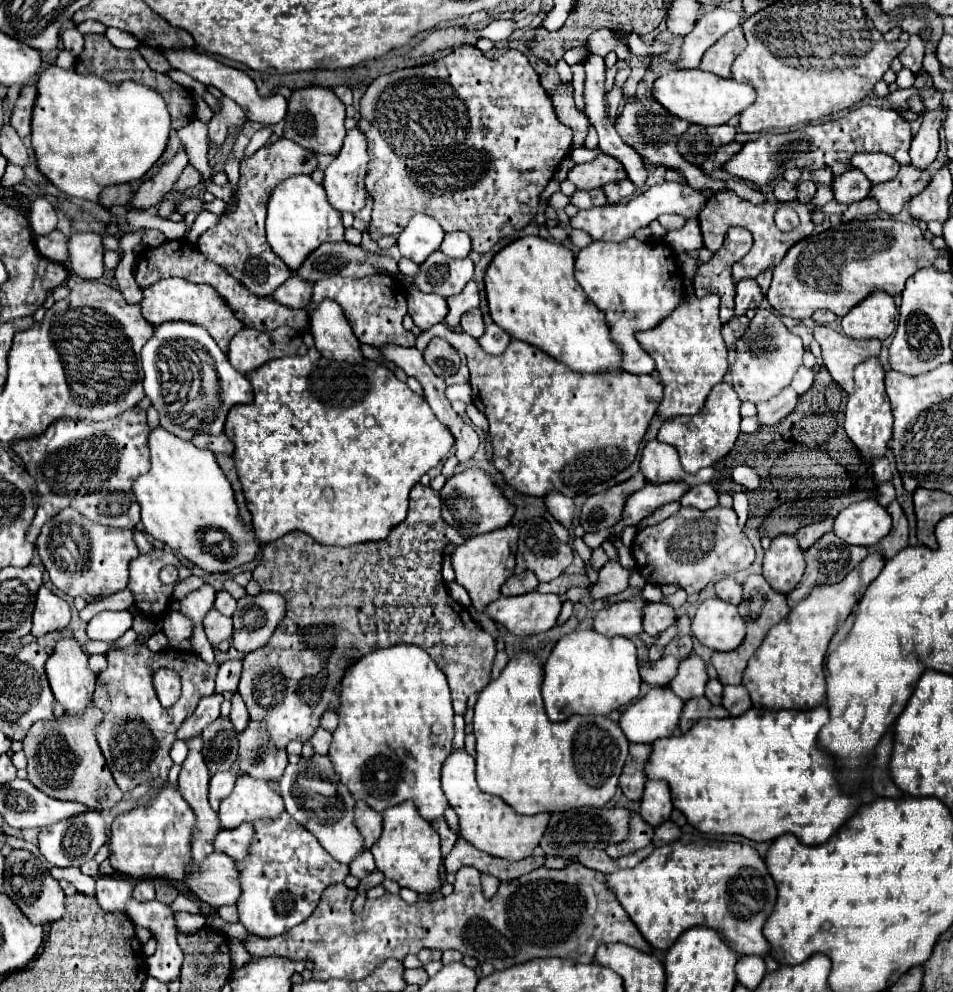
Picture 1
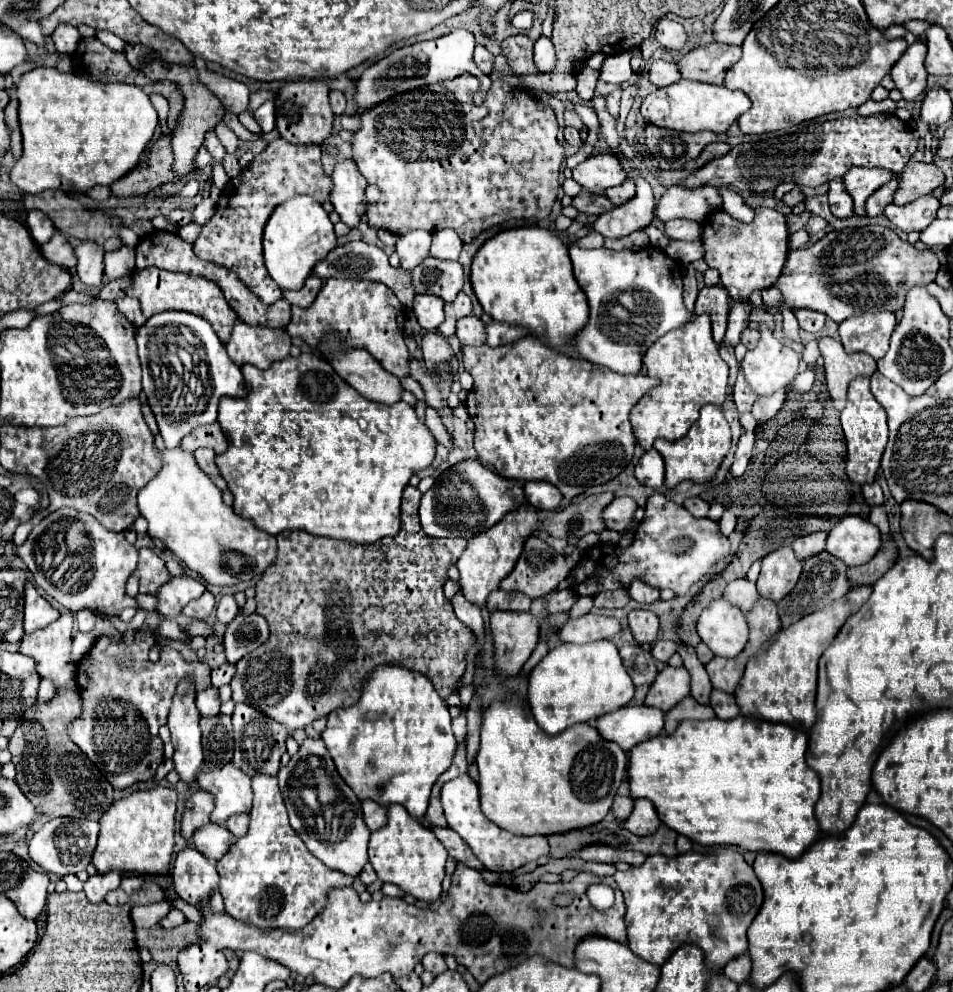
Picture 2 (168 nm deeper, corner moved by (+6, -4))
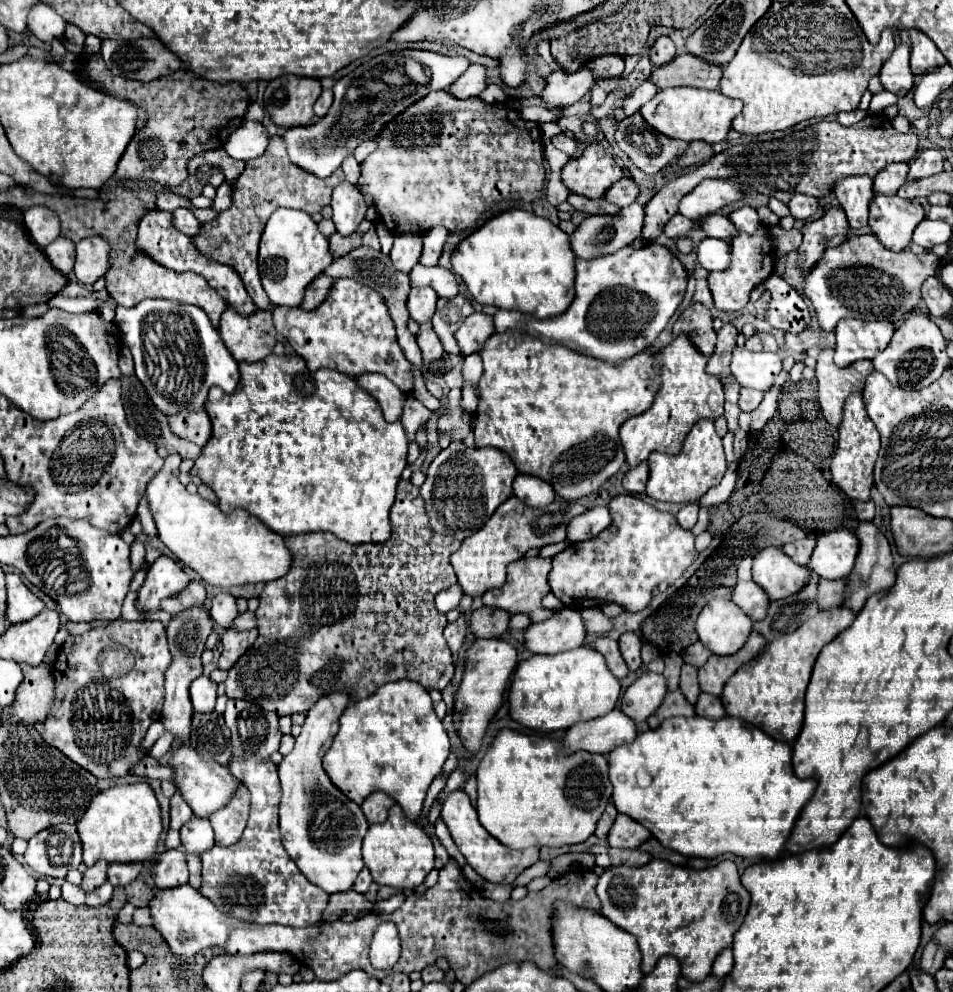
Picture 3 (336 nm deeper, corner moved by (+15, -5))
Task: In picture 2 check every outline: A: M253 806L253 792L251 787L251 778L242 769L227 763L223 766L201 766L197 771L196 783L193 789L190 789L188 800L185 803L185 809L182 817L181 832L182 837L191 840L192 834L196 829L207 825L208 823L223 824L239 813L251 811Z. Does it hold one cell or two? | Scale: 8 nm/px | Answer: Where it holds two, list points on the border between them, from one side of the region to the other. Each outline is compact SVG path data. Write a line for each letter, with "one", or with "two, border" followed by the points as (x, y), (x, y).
A: two, border (195, 787), (207, 791), (213, 799), (213, 808), (209, 814), (210, 822)

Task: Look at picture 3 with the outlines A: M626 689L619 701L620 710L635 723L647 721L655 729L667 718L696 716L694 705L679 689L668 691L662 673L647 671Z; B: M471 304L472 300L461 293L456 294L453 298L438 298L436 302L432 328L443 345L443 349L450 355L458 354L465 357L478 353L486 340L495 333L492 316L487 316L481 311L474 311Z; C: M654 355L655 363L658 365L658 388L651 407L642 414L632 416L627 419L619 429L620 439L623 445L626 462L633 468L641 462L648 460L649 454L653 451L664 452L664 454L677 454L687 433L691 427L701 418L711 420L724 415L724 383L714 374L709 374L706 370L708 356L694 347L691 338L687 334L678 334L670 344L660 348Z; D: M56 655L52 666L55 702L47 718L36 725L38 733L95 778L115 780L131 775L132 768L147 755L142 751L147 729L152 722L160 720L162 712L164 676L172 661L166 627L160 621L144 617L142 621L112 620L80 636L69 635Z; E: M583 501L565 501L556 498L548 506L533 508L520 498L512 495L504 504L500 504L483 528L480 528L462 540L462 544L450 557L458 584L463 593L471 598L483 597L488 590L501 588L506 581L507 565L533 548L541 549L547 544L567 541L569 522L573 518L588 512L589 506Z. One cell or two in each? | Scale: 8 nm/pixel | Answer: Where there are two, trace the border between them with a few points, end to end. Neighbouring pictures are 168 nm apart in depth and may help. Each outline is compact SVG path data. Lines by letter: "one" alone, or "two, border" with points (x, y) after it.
A: two, border (668, 691), (660, 705), (645, 720)
B: two, border (473, 310), (453, 333), (461, 354)
C: one
D: one
E: one

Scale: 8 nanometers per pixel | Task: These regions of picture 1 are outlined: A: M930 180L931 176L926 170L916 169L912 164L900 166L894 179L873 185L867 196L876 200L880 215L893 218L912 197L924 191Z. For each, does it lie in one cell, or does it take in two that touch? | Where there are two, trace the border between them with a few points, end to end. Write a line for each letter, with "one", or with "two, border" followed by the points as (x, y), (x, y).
A: one

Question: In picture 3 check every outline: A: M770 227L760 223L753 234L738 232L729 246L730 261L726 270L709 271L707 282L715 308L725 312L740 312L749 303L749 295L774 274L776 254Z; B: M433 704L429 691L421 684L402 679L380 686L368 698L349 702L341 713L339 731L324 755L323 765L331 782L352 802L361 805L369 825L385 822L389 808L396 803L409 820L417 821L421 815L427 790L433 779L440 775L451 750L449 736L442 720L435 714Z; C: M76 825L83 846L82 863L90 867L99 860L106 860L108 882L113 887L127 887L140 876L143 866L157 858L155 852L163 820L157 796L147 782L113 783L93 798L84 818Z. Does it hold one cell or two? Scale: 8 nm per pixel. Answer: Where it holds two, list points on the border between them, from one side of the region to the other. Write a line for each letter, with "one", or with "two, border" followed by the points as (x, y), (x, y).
A: one
B: two, border (396, 802), (387, 793), (373, 791), (361, 804)
C: two, border (108, 864), (111, 862), (139, 862), (143, 865)

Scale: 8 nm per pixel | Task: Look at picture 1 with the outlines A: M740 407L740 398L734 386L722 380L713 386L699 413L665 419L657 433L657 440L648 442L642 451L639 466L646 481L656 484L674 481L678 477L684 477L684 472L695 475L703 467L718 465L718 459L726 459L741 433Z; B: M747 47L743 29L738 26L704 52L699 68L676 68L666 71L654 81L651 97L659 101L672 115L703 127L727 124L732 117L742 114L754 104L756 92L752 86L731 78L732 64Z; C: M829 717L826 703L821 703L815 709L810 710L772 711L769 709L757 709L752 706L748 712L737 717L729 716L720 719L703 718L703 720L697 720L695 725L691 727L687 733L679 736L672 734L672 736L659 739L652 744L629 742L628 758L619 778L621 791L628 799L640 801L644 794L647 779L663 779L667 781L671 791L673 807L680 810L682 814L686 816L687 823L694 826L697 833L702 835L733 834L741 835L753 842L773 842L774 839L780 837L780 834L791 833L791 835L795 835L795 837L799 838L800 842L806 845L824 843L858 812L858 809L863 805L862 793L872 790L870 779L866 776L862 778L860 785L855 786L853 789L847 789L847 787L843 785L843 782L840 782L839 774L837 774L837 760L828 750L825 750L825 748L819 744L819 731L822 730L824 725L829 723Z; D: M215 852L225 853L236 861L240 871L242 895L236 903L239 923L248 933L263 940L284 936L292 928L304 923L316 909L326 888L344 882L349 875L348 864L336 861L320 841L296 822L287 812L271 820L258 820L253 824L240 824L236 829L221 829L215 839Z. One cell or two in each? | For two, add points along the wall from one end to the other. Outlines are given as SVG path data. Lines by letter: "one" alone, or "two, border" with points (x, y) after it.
A: two, border (657, 440), (667, 442), (675, 449), (679, 462), (685, 471)
B: two, border (699, 68), (722, 77), (730, 78)
C: two, border (652, 744), (650, 758), (645, 768), (648, 778)
D: two, border (253, 824), (254, 839), (250, 846), (250, 853), (245, 859), (236, 862)

